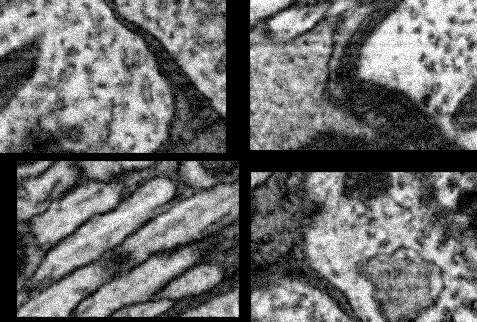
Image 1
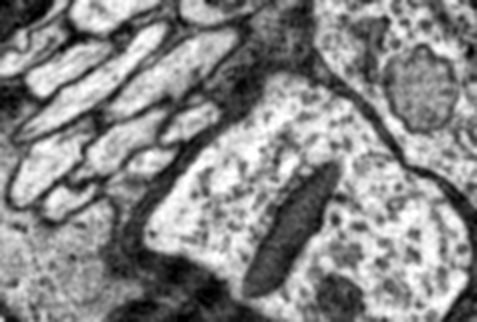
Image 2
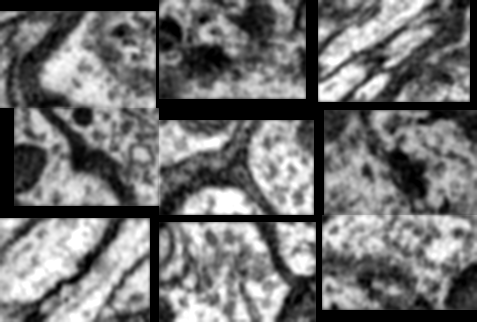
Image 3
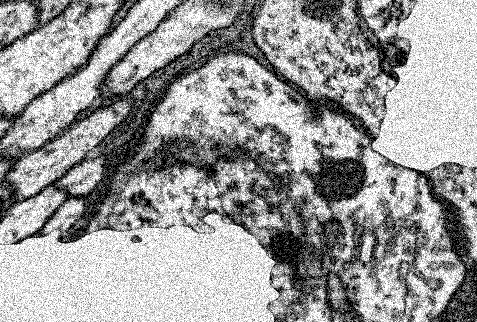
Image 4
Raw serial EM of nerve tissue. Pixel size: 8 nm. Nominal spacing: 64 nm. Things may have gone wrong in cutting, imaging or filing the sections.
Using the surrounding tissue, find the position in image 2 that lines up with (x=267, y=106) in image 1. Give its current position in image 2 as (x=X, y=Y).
(x=61, y=273)

